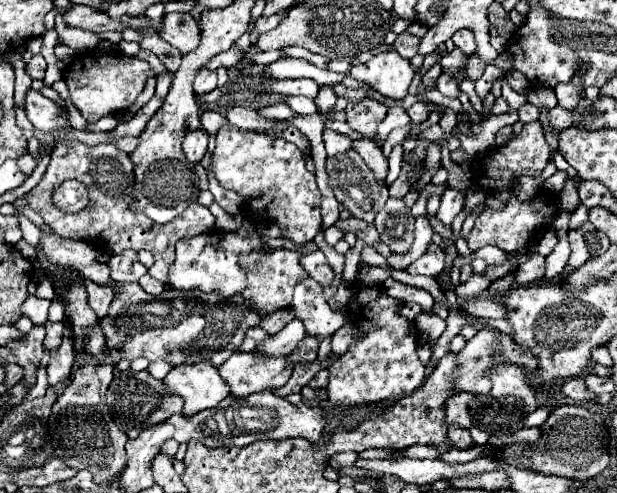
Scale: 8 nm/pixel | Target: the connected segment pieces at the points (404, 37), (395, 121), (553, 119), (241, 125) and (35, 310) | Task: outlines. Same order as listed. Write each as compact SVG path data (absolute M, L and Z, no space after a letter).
M400 33L394 41L394 49L406 57L406 59L412 59L416 53L418 53L418 43L420 39L416 35L410 35L410 33Z
M398 106L391 107L386 117L377 125L377 136L384 141L393 129L408 125L410 122L411 119L403 108Z
M556 105L556 107L552 107L552 109L548 111L548 119L550 119L550 125L552 125L554 129L562 131L562 129L566 129L566 127L572 125L572 111Z
M230 107L226 111L226 117L234 127L242 131L270 131L276 127L276 121L268 121L260 117L254 109L246 109L246 107Z
M28 295L28 299L21 306L21 311L32 319L32 323L42 325L48 319L48 307L50 307L48 299L40 299L36 295Z

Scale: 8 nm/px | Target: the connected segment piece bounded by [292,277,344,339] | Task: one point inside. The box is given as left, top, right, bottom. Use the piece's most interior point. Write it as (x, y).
(309, 303)

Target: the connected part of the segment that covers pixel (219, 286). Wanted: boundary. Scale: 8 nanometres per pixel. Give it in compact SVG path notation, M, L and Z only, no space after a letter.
M212 229L210 233L202 233L196 237L180 239L176 243L176 261L172 263L168 273L168 287L180 291L192 291L192 289L200 289L204 293L216 291L222 297L240 293L246 289L246 269L240 265L240 257L266 247L268 245L260 233L242 237L240 233L226 233L220 229Z

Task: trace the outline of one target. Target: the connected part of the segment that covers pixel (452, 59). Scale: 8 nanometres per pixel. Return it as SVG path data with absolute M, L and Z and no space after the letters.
M454 49L454 51L450 51L448 55L444 55L442 59L440 59L440 65L442 65L442 71L448 71L448 73L458 73L462 67L464 67L464 63L468 61L468 55L466 53L462 53L462 49Z

